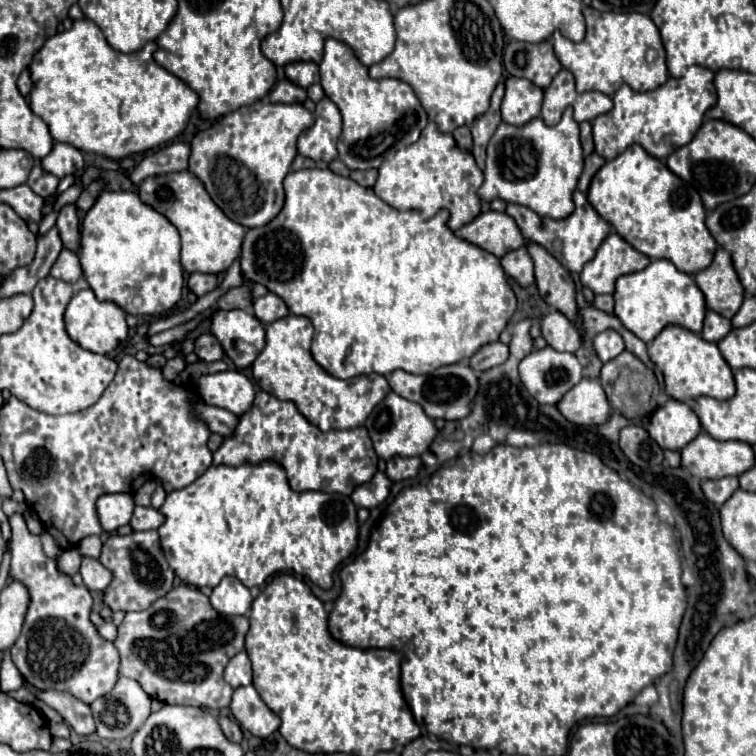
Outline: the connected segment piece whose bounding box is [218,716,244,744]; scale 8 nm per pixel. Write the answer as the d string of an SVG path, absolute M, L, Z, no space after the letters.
M220 716L218 718L218 722L220 722L220 726L222 726L222 732L226 734L226 738L228 740L232 740L232 742L236 742L236 744L240 744L242 742L242 730L240 730L240 726L238 726L238 722L236 720L232 720L232 718L228 718L228 716Z

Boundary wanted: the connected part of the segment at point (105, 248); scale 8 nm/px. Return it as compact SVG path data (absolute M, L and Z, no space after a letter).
M136 192L98 194L80 228L78 260L88 286L100 302L114 302L132 316L161 315L180 300L184 274L180 266L180 236L176 226L148 208Z

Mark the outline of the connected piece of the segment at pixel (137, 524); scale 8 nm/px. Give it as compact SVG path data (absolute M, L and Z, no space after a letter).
M136 506L130 526L132 526L132 530L152 530L152 528L158 528L162 522L164 522L164 518L156 508Z

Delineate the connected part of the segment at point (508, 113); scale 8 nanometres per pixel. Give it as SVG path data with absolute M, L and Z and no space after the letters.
M510 76L506 80L506 96L502 102L502 120L514 126L522 126L540 114L542 88L536 88L530 80Z

